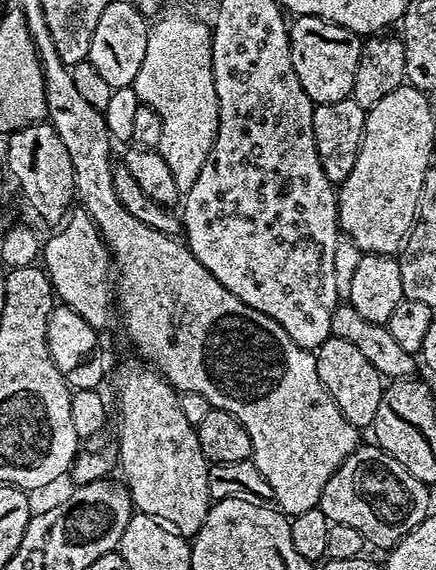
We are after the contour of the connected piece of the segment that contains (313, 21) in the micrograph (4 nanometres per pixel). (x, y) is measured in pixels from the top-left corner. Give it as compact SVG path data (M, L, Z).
M296 16L293 21L288 30L288 45L294 74L298 74L302 90L306 90L313 105L349 99L354 86L354 74L358 70L361 37L349 28L333 24L321 16Z

